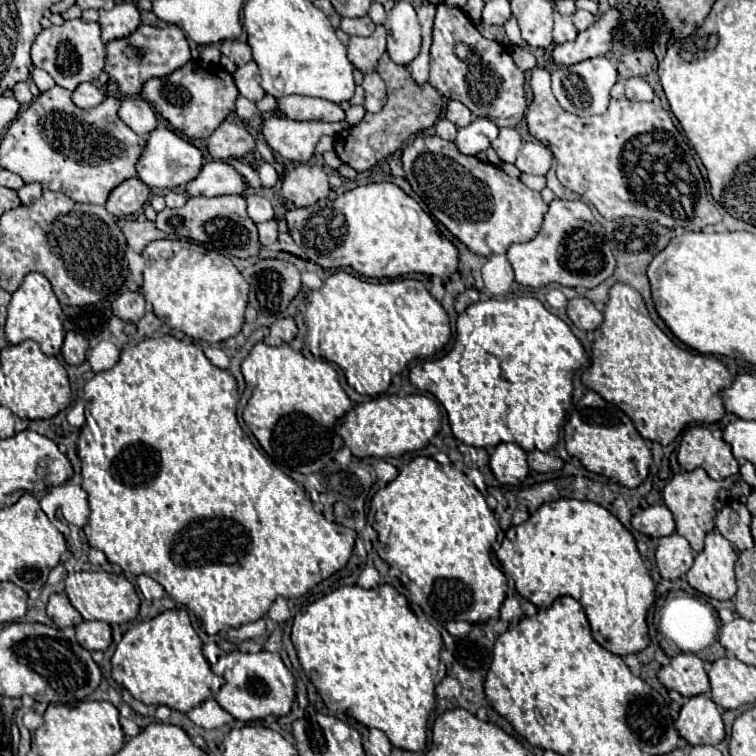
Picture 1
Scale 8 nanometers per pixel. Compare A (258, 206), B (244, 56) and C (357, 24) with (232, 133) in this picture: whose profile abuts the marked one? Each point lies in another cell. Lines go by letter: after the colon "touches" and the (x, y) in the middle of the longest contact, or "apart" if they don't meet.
A: apart
B: apart
C: apart

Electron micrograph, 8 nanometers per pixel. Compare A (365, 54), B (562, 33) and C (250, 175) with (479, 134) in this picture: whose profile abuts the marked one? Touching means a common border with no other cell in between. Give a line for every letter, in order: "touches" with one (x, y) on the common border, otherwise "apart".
A: apart
B: apart
C: apart

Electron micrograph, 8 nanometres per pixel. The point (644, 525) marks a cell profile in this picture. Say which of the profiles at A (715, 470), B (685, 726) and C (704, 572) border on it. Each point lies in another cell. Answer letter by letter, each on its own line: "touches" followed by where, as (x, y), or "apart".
A: apart
B: apart
C: apart

